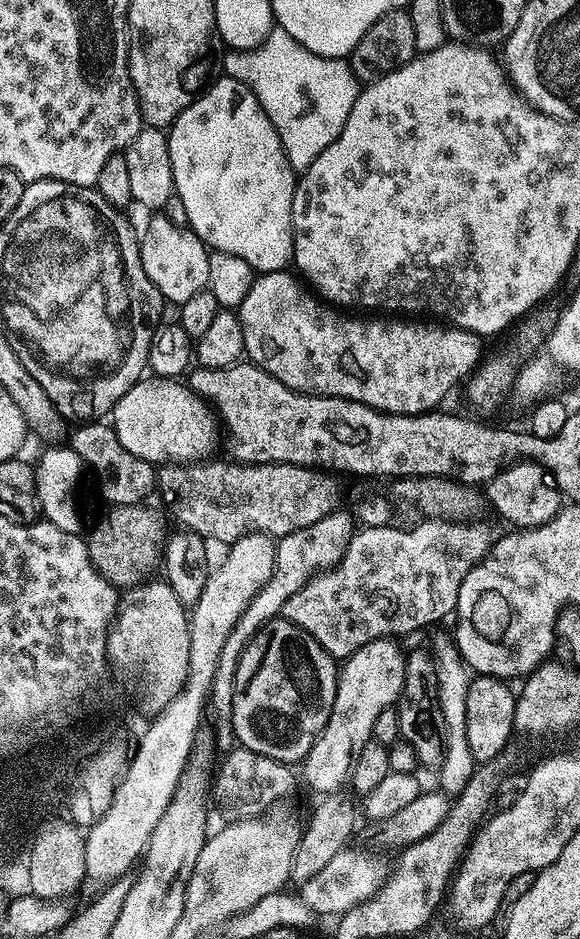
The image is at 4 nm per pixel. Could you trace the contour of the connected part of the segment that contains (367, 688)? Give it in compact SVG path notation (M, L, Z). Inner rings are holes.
M392 638L375 640L362 646L339 665L330 718L302 761L304 778L316 794L337 792L345 787L353 760L372 740L374 721L378 719L378 714L393 707L401 699L406 652L396 644L399 643Z

